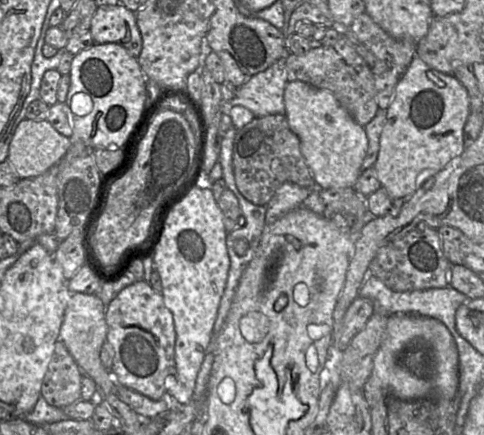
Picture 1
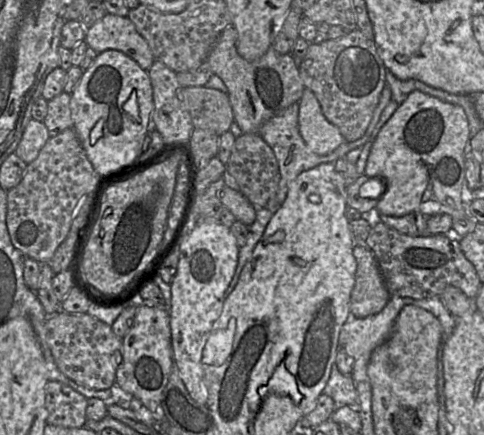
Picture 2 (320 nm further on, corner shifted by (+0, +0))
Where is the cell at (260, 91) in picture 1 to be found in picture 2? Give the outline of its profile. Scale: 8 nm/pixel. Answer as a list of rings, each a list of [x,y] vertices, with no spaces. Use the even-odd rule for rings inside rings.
[[[385,84],[379,98],[379,102],[373,112],[372,119],[368,125],[368,128],[364,135],[354,141],[347,142],[344,141],[338,148],[336,148],[332,153],[324,156],[317,155],[313,153],[305,144],[298,126],[298,115],[299,115],[299,104],[294,103],[291,106],[287,107],[283,110],[279,115],[269,119],[265,123],[262,124],[260,129],[258,130],[258,135],[266,142],[266,144],[272,149],[279,166],[280,173],[280,181],[276,193],[276,200],[278,202],[279,207],[284,203],[289,187],[291,183],[297,178],[297,176],[307,171],[311,168],[314,168],[321,163],[332,162],[335,163],[339,158],[344,157],[349,151],[364,146],[368,140],[370,139],[374,128],[376,127],[380,116],[388,104],[388,102],[392,99],[391,89]]]

